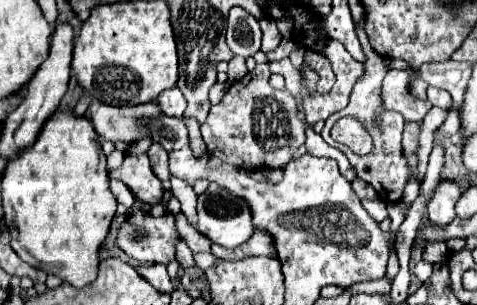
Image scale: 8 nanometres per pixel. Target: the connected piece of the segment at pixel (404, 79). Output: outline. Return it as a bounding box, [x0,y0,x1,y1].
[382,70,432,122]

